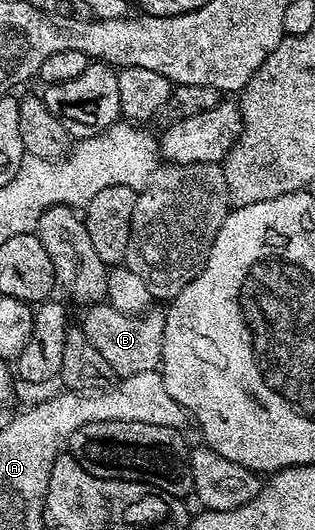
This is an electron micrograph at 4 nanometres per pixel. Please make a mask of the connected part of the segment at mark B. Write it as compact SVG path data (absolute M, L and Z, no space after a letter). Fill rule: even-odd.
M107 302L95 304L84 309L85 321L80 321L80 328L90 339L92 346L103 354L104 361L111 366L114 377L124 378L131 374L143 374L154 371L161 362L161 343L165 329L164 311L157 306L139 316L128 316L115 310Z

